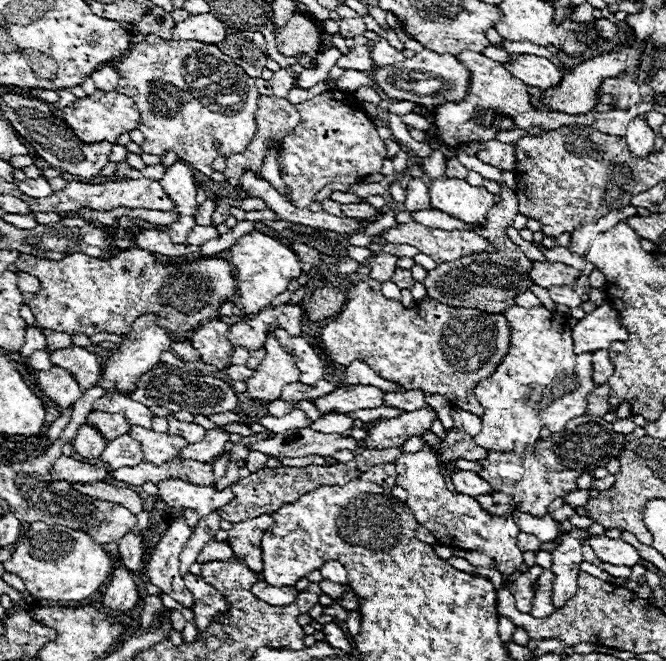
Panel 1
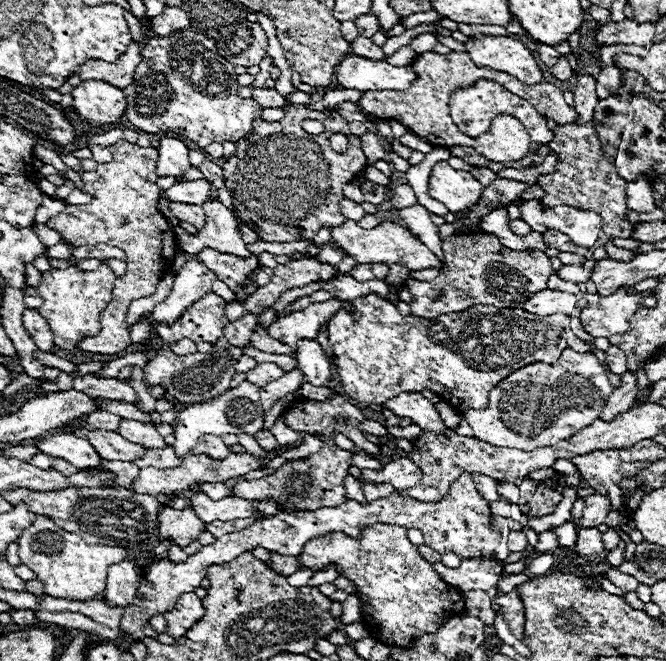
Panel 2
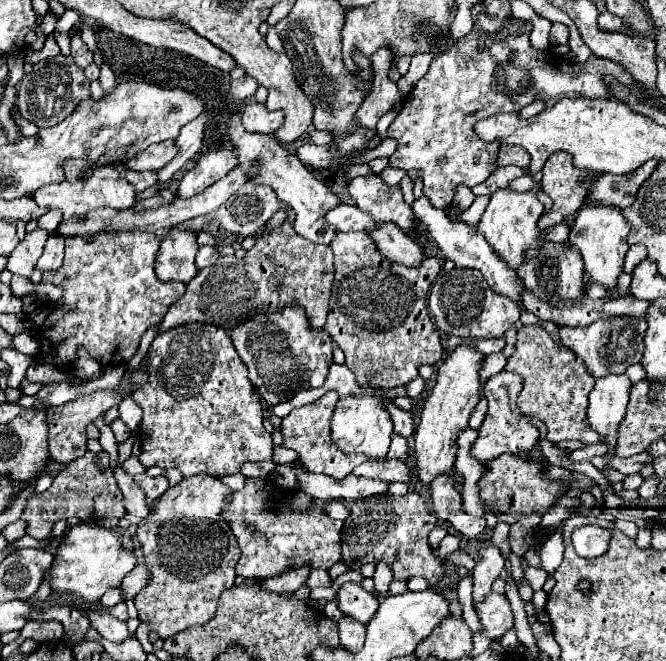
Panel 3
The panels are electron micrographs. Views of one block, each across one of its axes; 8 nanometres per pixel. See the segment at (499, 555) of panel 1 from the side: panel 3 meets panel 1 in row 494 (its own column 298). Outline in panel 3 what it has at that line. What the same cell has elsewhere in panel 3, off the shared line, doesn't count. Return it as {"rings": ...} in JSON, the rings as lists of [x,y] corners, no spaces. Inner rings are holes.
{"rings":[[[326,392],[320,400],[306,404],[302,408],[294,408],[284,420],[282,420],[282,432],[284,432],[284,448],[296,450],[298,458],[296,464],[300,464],[304,470],[314,472],[314,474],[326,474],[334,480],[346,478],[358,464],[366,462],[368,456],[364,454],[346,454],[342,452],[330,438],[330,420],[332,420],[332,412],[336,408],[338,402],[338,392]]]}

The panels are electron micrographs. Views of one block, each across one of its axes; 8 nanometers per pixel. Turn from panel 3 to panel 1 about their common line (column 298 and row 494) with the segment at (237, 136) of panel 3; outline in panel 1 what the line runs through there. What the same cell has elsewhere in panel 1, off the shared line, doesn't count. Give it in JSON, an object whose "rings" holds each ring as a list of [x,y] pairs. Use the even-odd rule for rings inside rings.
{"rings":[[[164,480],[158,484],[160,500],[164,500],[168,506],[184,510],[192,508],[198,512],[198,516],[208,516],[214,510],[220,510],[224,504],[228,504],[234,498],[232,484],[224,490],[216,490],[214,486],[198,486],[184,480]]]}

